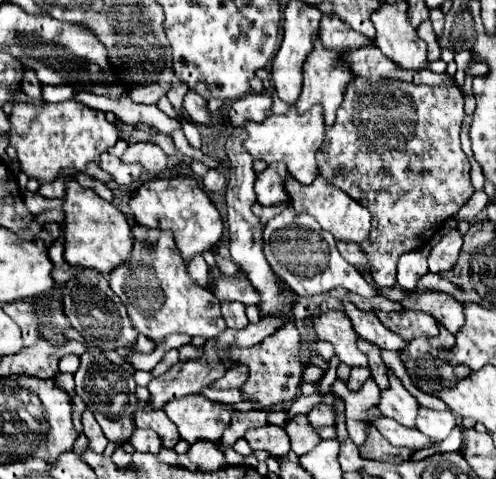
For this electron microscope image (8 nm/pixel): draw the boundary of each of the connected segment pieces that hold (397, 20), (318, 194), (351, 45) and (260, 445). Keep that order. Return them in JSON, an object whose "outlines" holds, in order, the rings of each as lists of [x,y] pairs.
{"outlines":[[[[372,13],[372,23],[378,31],[376,47],[404,69],[426,67],[426,43],[410,25],[408,13]]],[[[288,175],[284,181],[284,189],[290,197],[290,205],[298,213],[306,211],[308,215],[312,215],[320,223],[320,227],[330,231],[336,239],[352,239],[356,243],[362,243],[368,237],[372,229],[370,212],[366,211],[360,203],[356,203],[352,197],[348,197],[344,191],[332,187],[324,177],[316,177],[312,185],[302,185],[302,183],[296,183],[296,179]]],[[[328,15],[322,17],[322,23],[320,23],[320,39],[322,39],[324,47],[340,51],[340,53],[360,49],[364,45],[372,45],[372,41],[368,37],[356,33],[346,23],[338,21],[336,17],[328,17]]],[[[266,425],[260,429],[248,429],[244,439],[252,447],[252,451],[268,451],[270,455],[286,455],[290,451],[290,439],[288,433],[280,427]]]]}

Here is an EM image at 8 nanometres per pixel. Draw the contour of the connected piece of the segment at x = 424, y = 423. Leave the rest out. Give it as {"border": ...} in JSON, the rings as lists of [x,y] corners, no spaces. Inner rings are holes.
{"border":[[[418,407],[418,417],[416,417],[416,429],[430,437],[432,441],[440,443],[444,441],[450,431],[454,429],[456,419],[450,411],[434,411],[426,407]]]}

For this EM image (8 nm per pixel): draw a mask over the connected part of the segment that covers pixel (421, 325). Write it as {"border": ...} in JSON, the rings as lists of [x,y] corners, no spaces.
{"border":[[[394,311],[394,313],[376,313],[376,317],[384,323],[384,327],[392,329],[392,333],[404,339],[416,339],[422,335],[438,335],[438,325],[432,315],[422,311]]]}

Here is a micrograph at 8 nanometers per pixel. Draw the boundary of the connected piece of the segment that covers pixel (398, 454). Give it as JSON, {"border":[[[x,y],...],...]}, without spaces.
{"border":[[[368,427],[368,437],[360,447],[360,457],[384,461],[384,463],[404,463],[410,461],[410,457],[416,453],[414,449],[406,447],[392,447],[384,435],[378,433],[376,427]]]}

